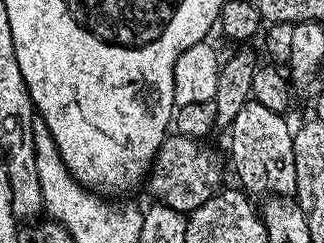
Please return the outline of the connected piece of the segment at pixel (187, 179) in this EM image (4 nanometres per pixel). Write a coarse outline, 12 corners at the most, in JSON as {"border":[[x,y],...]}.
{"border":[[167,134],[150,166],[157,202],[189,213],[223,186],[205,142]]}

